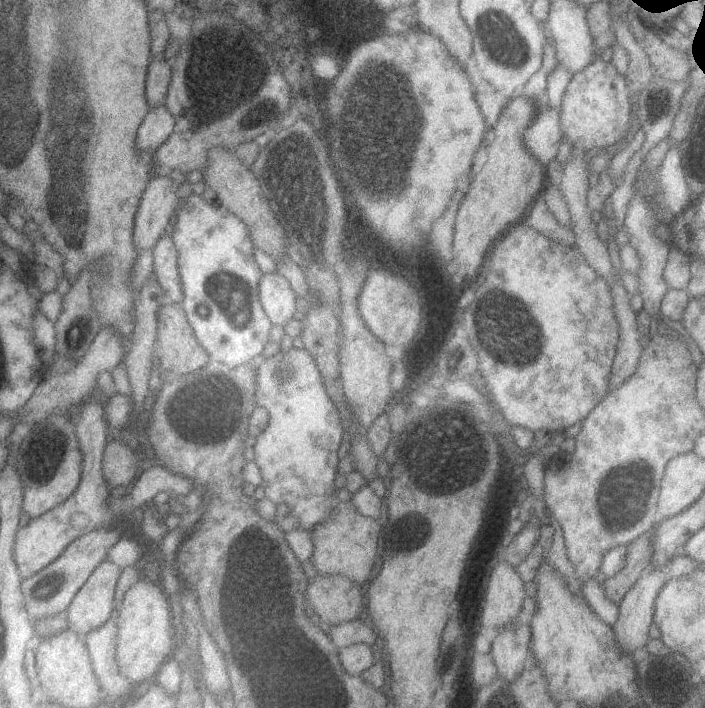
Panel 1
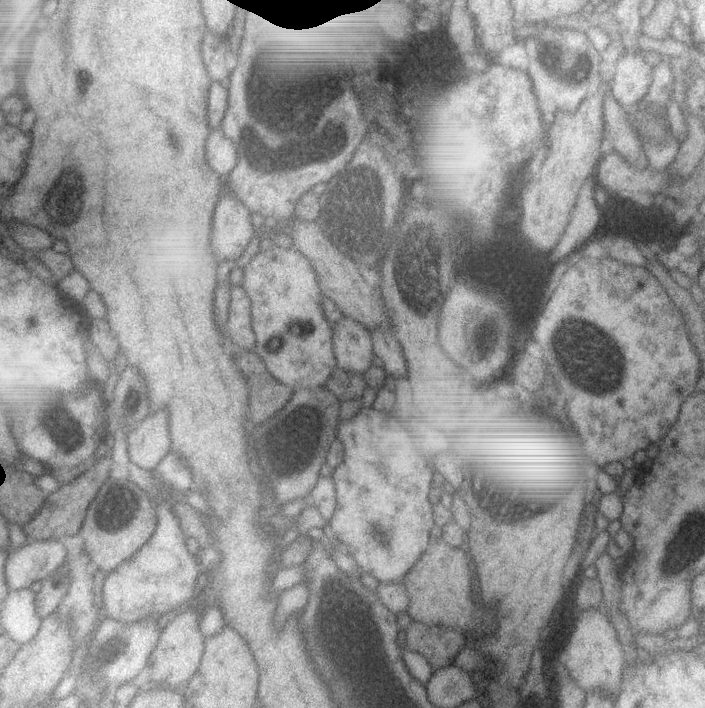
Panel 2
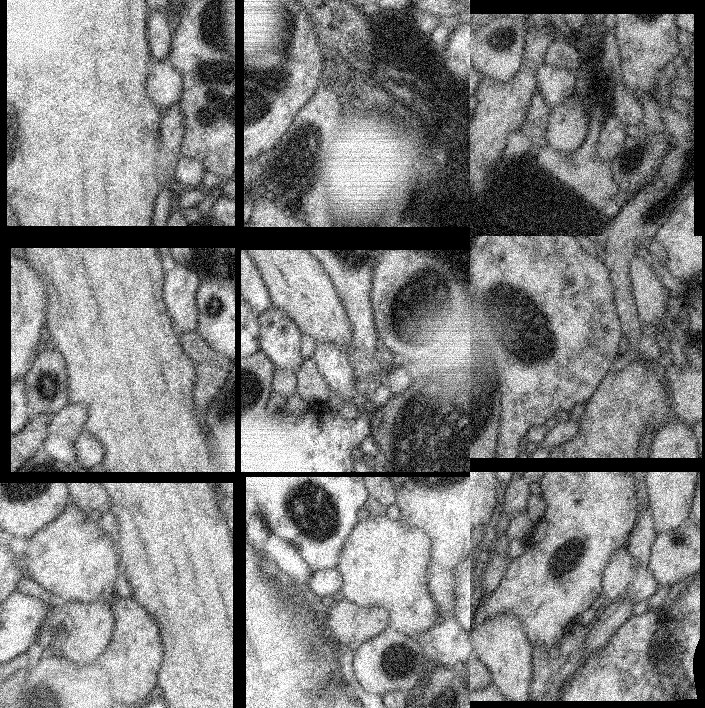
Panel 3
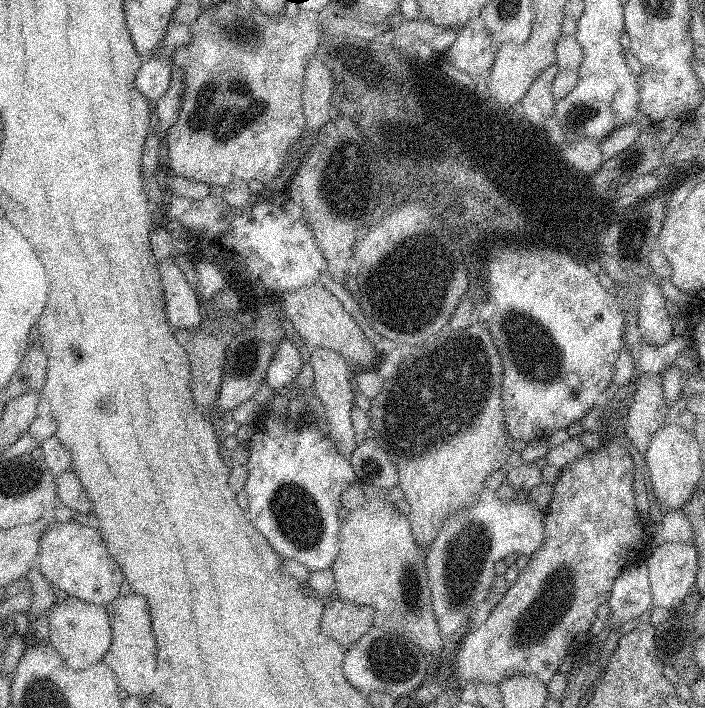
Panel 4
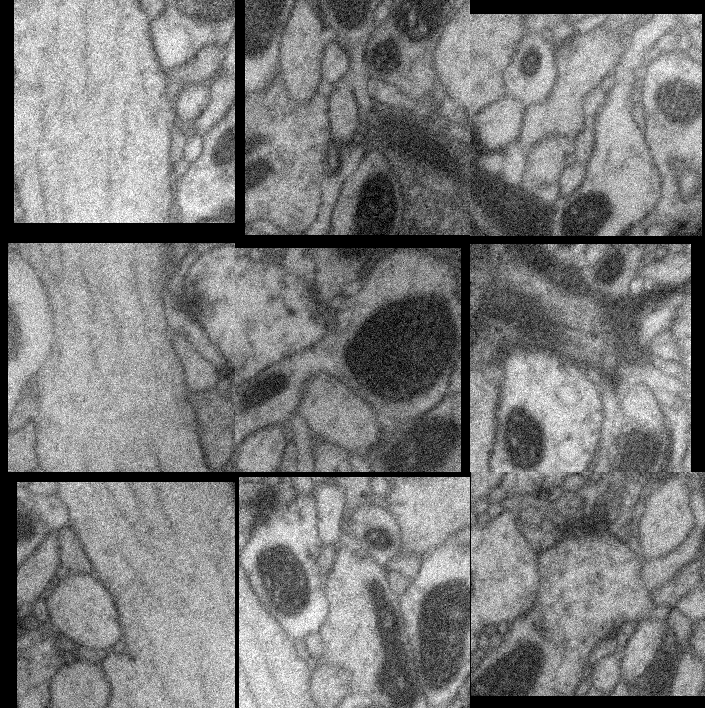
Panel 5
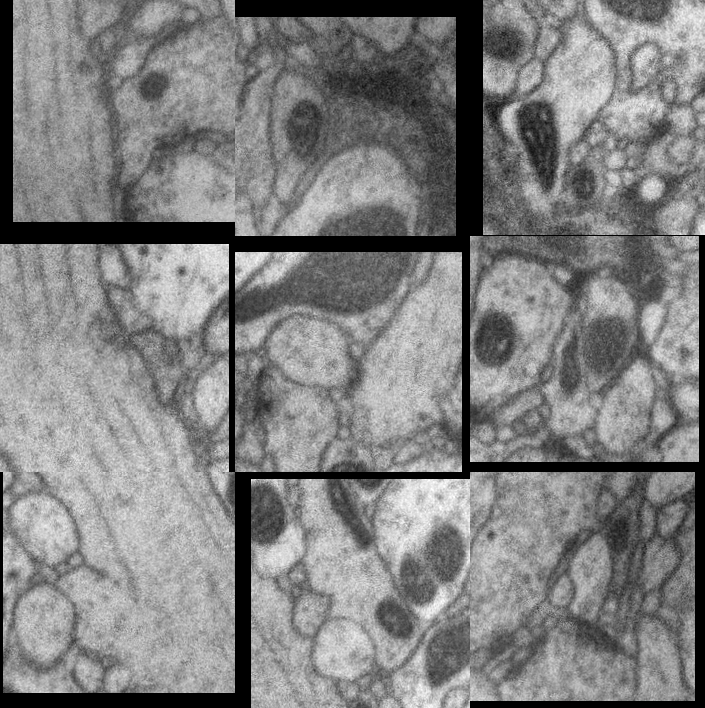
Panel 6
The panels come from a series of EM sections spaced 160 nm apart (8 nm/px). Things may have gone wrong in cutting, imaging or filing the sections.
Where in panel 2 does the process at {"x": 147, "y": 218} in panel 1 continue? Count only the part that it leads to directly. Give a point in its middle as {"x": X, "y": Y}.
{"x": 232, "y": 228}

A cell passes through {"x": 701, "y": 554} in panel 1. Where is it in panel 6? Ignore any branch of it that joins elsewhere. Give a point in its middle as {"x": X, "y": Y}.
{"x": 591, "y": 568}

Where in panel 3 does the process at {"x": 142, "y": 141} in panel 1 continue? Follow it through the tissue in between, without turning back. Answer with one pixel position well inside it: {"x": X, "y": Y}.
{"x": 165, "y": 85}

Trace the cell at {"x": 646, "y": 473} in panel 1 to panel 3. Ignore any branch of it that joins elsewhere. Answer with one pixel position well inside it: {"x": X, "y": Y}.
{"x": 590, "y": 492}

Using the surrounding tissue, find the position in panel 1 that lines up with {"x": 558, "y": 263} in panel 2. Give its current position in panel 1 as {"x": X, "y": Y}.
{"x": 491, "y": 238}

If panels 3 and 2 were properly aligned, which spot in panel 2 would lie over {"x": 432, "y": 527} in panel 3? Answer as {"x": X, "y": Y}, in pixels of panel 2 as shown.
{"x": 503, "y": 551}

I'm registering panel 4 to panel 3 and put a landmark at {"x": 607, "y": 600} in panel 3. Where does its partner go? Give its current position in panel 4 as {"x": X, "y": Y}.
{"x": 613, "y": 607}

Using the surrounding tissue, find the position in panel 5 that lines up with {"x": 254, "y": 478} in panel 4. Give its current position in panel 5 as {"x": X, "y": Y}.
{"x": 250, "y": 532}

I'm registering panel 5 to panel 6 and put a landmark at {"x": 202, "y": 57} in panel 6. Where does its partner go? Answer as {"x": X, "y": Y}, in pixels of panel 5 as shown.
{"x": 255, "y": 144}

